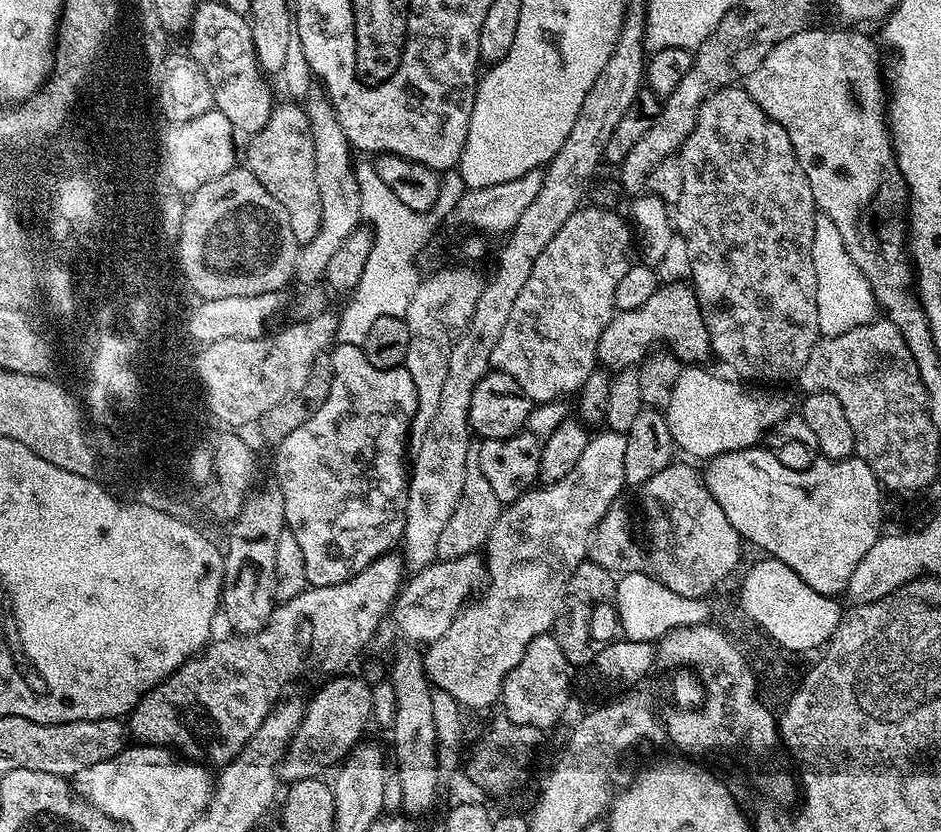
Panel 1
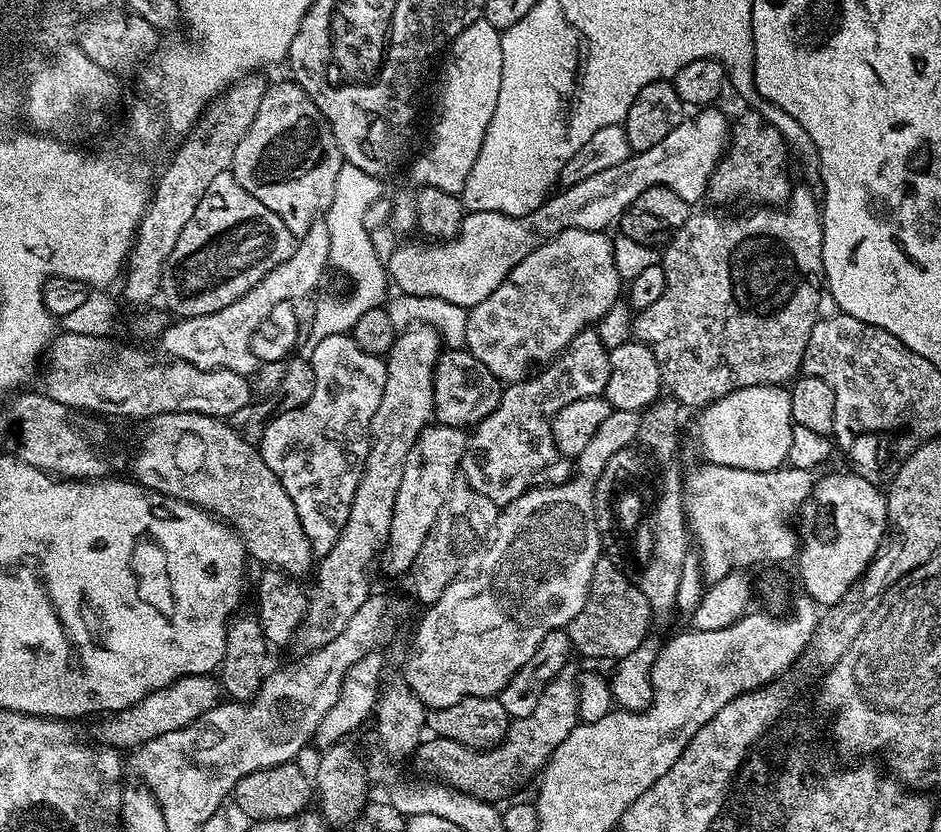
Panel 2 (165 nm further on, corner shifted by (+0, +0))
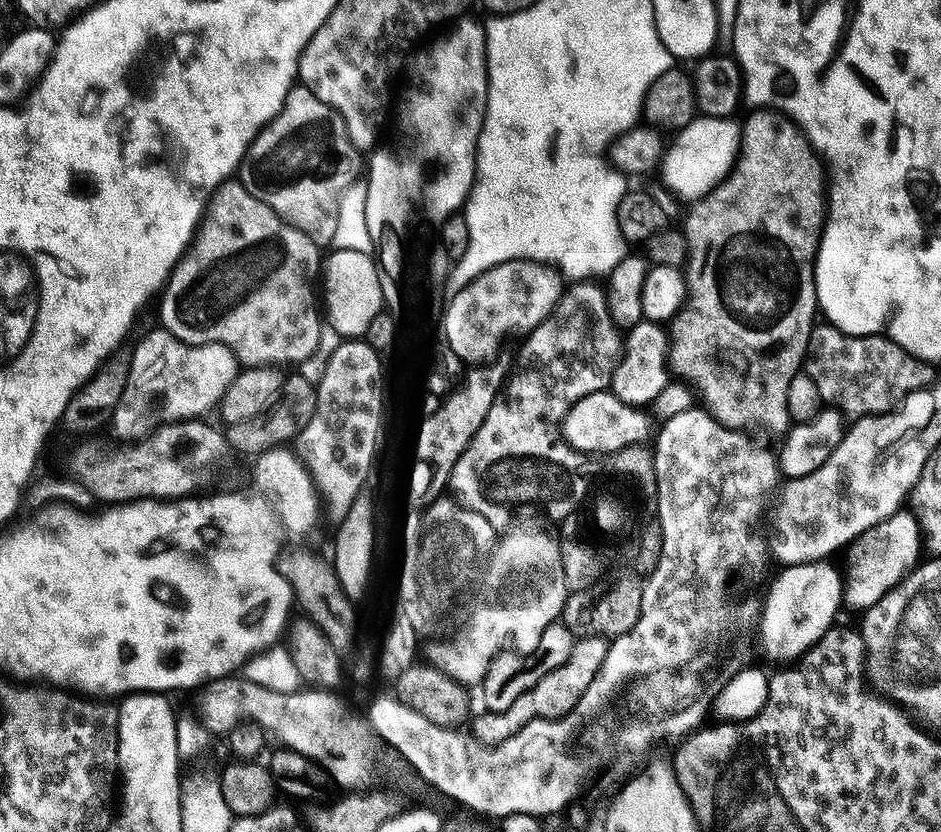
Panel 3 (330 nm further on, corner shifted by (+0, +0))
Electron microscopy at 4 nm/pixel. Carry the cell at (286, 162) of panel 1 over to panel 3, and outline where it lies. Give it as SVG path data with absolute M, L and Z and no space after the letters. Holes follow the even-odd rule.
M293 86L289 88L276 116L249 141L238 163L238 183L251 196L258 198L258 202L268 206L278 218L313 238L320 238L324 231L325 235L333 227L336 203L346 186L362 172L361 151L348 143L347 139L332 136L332 120L334 124L332 109L326 107L310 89Z

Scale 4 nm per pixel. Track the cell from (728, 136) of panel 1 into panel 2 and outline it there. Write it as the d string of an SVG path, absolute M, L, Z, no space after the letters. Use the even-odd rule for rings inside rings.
M756 110L742 113L731 125L728 147L708 180L707 199L716 204L727 200L753 200L751 203L756 206L783 205L794 187L794 181L784 169L788 155L790 149L784 135L769 120Z

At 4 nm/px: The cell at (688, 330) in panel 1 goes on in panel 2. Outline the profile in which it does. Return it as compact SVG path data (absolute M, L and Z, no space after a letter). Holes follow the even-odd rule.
M793 187L792 195L788 197L783 206L756 206L751 209L753 212L748 212L745 216L728 216L723 220L722 217L715 216L712 212L693 211L688 221L671 233L672 241L669 242L668 249L663 249L662 252L666 290L662 290L662 298L658 298L654 306L646 306L646 310L635 313L632 321L632 336L651 348L654 358L658 358L661 385L685 409L701 410L708 404L722 399L724 395L730 394L736 388L759 384L784 386L801 371L806 342L810 342L810 330L814 330L820 316L818 302L826 288L824 263L822 262L822 238L824 237L822 210L818 205L817 193L815 196L812 193L815 191L811 187L803 187Z

